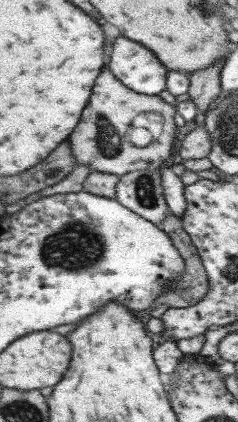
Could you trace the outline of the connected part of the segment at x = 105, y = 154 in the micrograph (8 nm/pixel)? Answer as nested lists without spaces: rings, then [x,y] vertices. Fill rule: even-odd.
[[[107,60],[107,62],[109,64],[103,69],[101,78],[97,78],[97,86],[93,88],[93,98],[81,118],[81,126],[77,126],[77,130],[73,132],[73,138],[69,138],[75,160],[78,164],[89,166],[91,173],[101,171],[105,174],[125,176],[138,170],[158,169],[175,153],[173,146],[177,146],[177,139],[182,137],[180,134],[183,134],[177,126],[178,105],[168,104],[158,95],[139,94],[117,78],[111,70],[110,61]],[[145,114],[157,114],[157,125],[152,128],[154,139],[146,146],[137,147],[137,142],[133,142],[133,138],[129,138],[129,134],[133,134],[134,127],[144,125]]]

